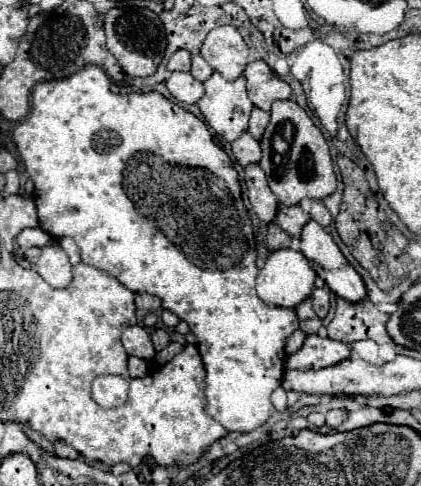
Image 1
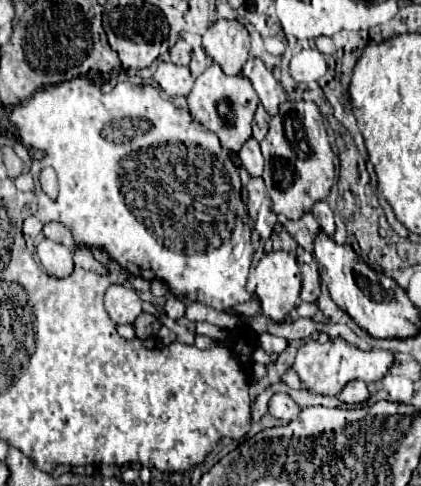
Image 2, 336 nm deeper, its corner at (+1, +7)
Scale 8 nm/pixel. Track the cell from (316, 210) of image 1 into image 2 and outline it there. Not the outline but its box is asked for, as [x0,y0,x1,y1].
[311,201,335,237]

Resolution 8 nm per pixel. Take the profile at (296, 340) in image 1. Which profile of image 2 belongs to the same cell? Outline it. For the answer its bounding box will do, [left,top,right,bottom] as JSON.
[229,299,259,317]

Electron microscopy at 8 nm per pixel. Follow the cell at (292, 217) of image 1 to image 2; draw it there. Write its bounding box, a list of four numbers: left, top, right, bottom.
[285,213,319,252]

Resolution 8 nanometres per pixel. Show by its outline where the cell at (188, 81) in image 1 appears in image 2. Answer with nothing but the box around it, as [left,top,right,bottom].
[153,61,193,97]

